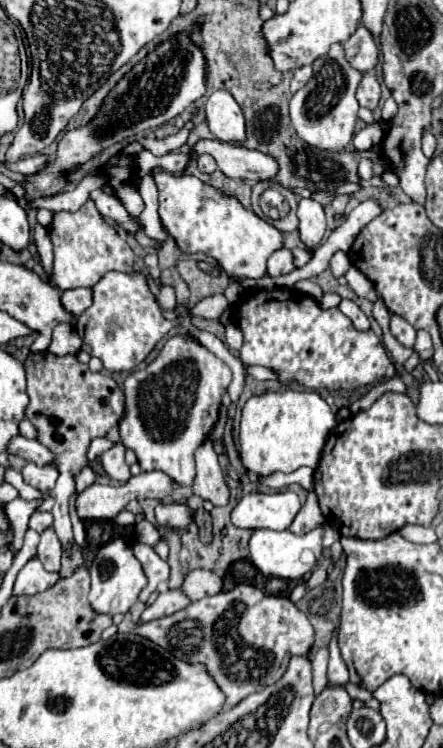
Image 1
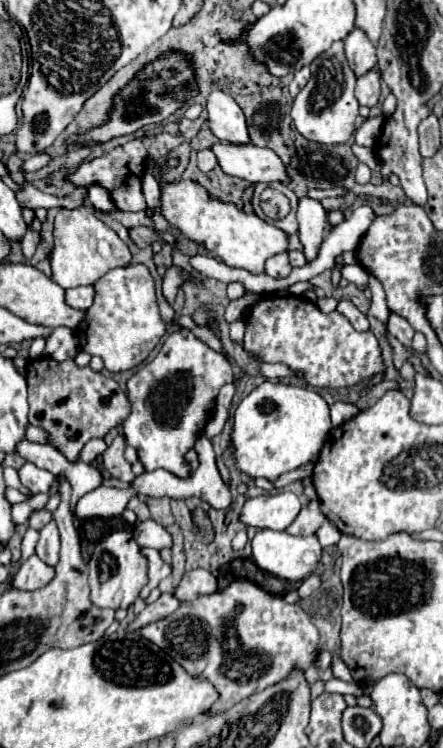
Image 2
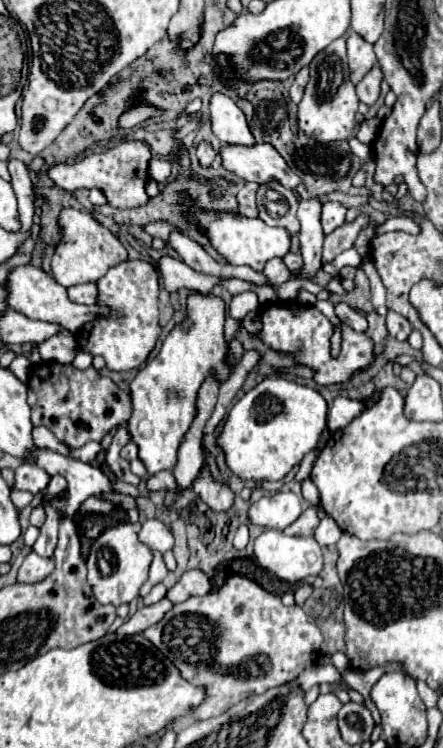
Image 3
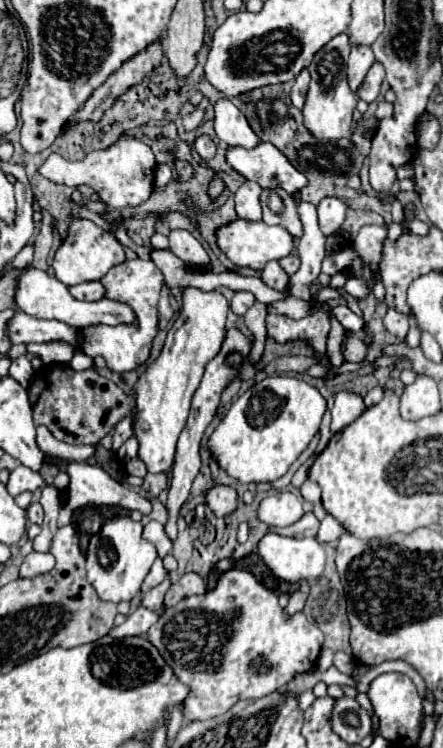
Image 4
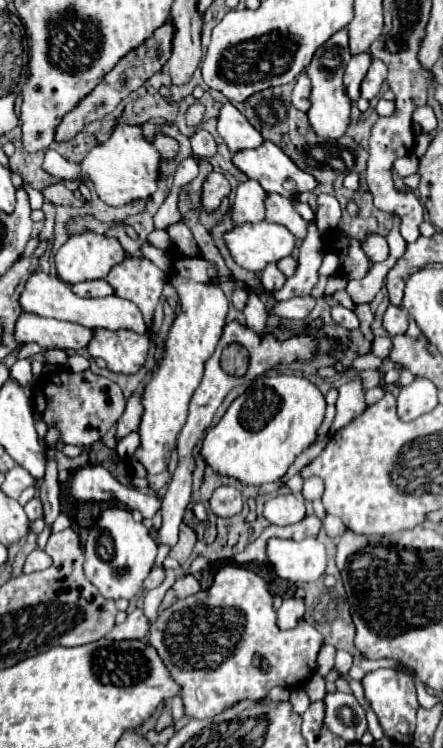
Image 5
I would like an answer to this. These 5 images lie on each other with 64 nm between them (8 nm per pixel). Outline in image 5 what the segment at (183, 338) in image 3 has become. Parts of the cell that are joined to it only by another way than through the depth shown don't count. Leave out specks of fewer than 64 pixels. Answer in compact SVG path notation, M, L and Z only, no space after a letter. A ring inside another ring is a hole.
M170 246L168 254L172 258L172 272L168 274L168 282L176 288L180 296L182 312L178 314L178 318L170 328L162 364L152 374L150 384L144 386L144 396L142 396L144 416L138 428L142 444L132 454L132 460L140 462L148 474L160 474L162 470L168 468L170 450L188 416L188 402L202 380L204 362L212 356L222 336L228 312L228 300L222 288L214 282L218 278L214 262L204 260L200 256L186 258L178 252L176 246Z

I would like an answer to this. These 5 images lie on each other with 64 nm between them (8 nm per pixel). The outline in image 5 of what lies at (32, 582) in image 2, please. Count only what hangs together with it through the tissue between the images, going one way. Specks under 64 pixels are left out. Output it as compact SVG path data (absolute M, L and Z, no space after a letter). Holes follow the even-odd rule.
M34 550L28 558L26 558L26 564L24 564L24 572L36 572L36 570L44 570L52 564L52 558L44 552L44 550Z

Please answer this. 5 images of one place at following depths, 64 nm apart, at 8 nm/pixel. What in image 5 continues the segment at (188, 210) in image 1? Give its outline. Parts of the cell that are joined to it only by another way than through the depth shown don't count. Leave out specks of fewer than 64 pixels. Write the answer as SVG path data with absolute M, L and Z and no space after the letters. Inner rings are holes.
M266 220L258 224L242 224L228 232L224 240L236 264L256 274L262 272L266 264L290 256L296 246L296 238L286 226L270 224Z

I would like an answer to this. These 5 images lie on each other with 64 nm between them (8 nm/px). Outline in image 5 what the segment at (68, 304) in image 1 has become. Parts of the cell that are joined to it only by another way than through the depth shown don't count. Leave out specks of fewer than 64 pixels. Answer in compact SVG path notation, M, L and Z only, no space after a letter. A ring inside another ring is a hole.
M90 280L90 282L78 282L78 284L74 284L72 292L76 292L78 296L98 298L98 296L110 296L110 294L114 294L114 288L106 280Z

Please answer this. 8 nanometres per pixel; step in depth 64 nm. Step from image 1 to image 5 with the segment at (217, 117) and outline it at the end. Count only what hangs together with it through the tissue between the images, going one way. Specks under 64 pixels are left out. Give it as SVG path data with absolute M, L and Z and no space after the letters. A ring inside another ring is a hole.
M224 104L220 110L218 134L224 138L232 154L248 148L258 148L264 142L262 134L232 104Z

